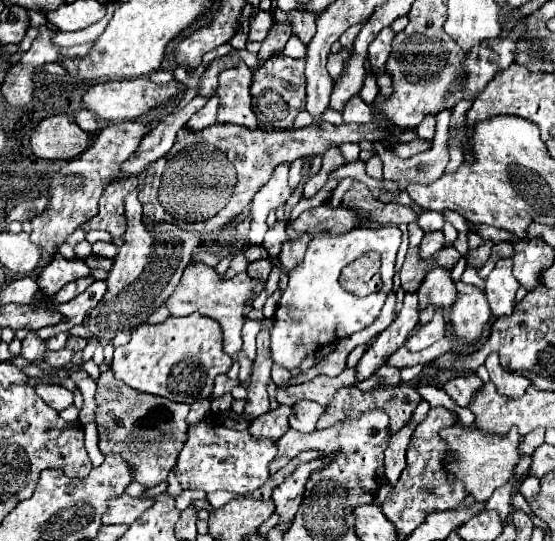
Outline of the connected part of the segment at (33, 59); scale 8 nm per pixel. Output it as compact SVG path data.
M41 27L39 37L35 39L33 47L27 53L23 53L21 63L31 65L31 67L39 67L39 65L59 61L59 51L51 45L53 35L55 35L53 31L49 31L47 27Z

